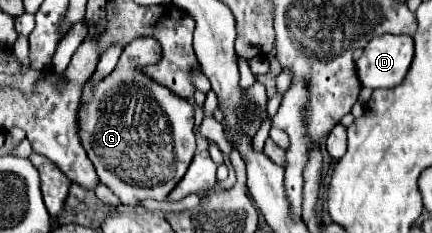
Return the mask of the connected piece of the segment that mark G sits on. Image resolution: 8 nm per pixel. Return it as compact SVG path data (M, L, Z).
M151 37L133 39L121 53L117 67L91 87L91 81L83 85L83 95L77 113L79 141L87 151L87 157L95 165L95 171L111 191L121 199L123 205L137 205L143 199L165 201L171 189L183 179L193 155L195 155L195 133L193 133L193 105L187 99L179 99L167 87L161 87L141 75L141 67L153 65L161 59L161 45Z

